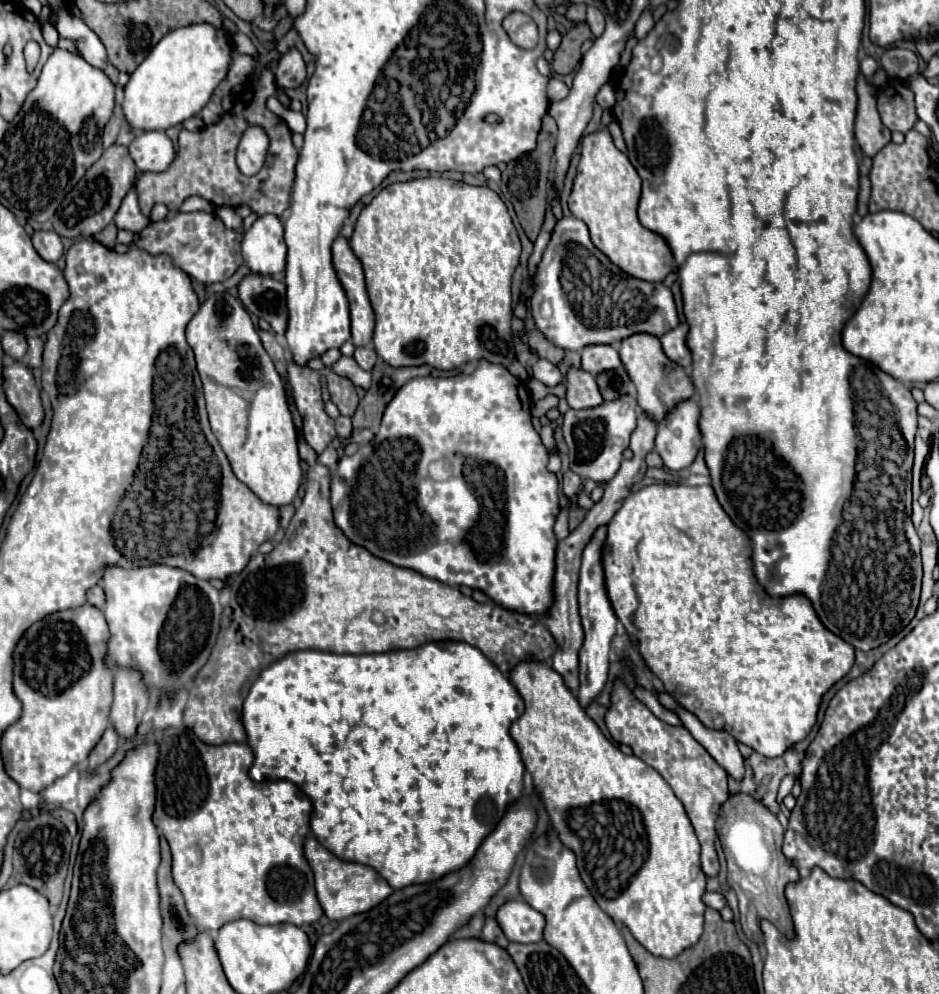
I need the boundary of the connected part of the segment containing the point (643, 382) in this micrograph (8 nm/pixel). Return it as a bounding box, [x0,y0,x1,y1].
[619,334,693,420]

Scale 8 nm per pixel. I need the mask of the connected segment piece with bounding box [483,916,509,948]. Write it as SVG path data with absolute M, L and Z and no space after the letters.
M489 916L485 926L483 926L483 940L487 942L495 942L501 948L507 948L507 936L503 934L503 930L499 930L499 922L495 922L495 916Z

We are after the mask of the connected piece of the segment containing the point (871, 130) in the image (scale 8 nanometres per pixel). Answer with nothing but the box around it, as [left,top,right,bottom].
[855,76,891,158]

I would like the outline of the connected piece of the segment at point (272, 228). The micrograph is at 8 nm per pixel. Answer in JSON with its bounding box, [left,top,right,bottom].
[243,214,287,274]

